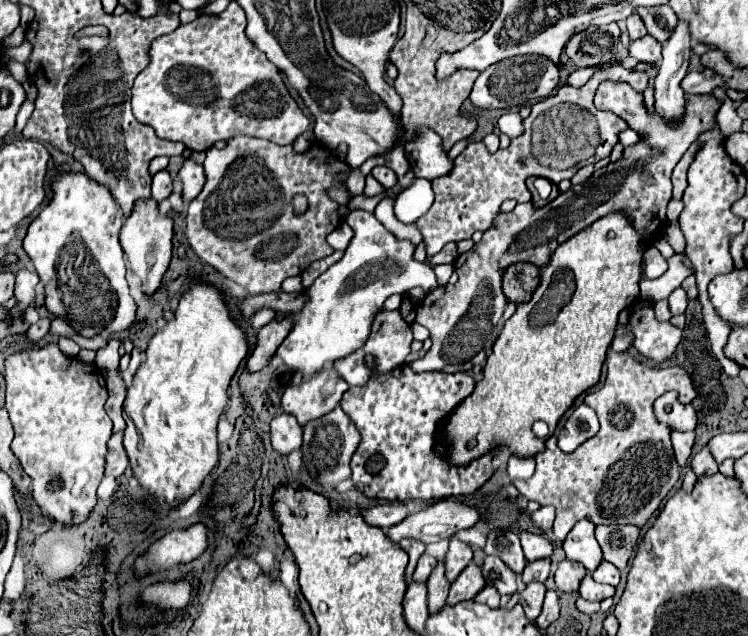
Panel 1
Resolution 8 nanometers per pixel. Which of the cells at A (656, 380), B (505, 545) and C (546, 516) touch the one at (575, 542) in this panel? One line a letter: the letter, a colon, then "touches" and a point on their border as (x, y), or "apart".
A: touches (575, 524)
B: apart
C: apart

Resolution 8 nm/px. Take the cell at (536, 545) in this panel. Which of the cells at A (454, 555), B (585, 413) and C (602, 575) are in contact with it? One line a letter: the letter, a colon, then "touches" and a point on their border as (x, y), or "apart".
A: apart
B: apart
C: apart

